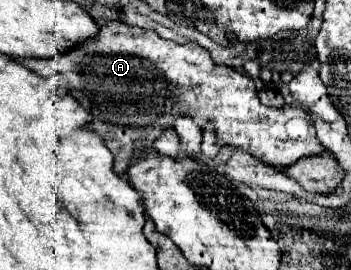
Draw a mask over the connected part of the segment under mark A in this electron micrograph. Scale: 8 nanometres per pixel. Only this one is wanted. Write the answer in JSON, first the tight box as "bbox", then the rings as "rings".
{"bbox":[18,20,326,174],"rings":[[[110,20],[100,26],[98,34],[90,40],[84,40],[76,44],[74,48],[62,52],[54,58],[20,58],[18,64],[26,66],[38,76],[54,76],[62,74],[66,82],[70,82],[72,96],[84,106],[88,112],[92,112],[94,120],[90,122],[90,130],[102,136],[104,144],[114,154],[114,172],[124,174],[134,160],[134,144],[144,142],[146,148],[150,148],[156,138],[168,128],[174,128],[176,118],[188,116],[192,118],[202,130],[206,124],[214,126],[216,134],[216,146],[224,148],[230,146],[232,150],[244,150],[246,154],[252,154],[254,158],[260,158],[260,162],[268,162],[268,166],[286,168],[292,166],[302,156],[322,154],[326,152],[324,146],[318,142],[314,126],[310,116],[300,108],[284,106],[282,110],[266,108],[260,104],[256,94],[256,82],[250,76],[244,76],[236,72],[234,68],[216,64],[208,50],[204,50],[196,42],[188,44],[176,44],[172,40],[160,38],[154,30],[134,28],[120,20]]]}

